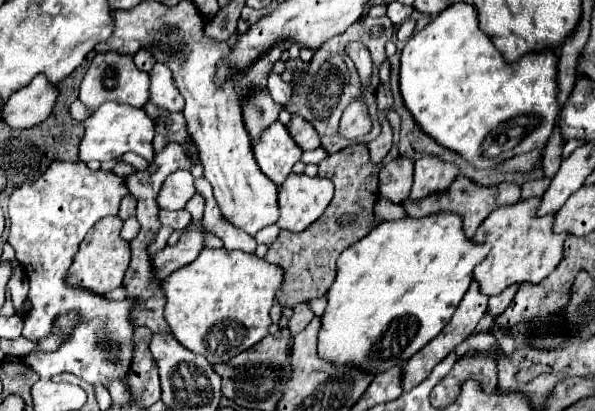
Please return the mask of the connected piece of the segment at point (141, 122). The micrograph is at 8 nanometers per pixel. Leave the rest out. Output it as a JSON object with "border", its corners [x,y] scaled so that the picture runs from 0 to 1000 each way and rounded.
{"border":[[[176,248],[166,258],[166,268],[153,287],[139,297],[139,307],[143,307],[143,326],[133,350],[133,384],[139,394],[153,394],[153,389],[176,394],[176,389],[207,380],[213,365],[220,365],[255,397],[261,375],[254,360],[254,341],[261,331],[261,297],[247,282],[240,263],[197,253],[197,248]]]}

